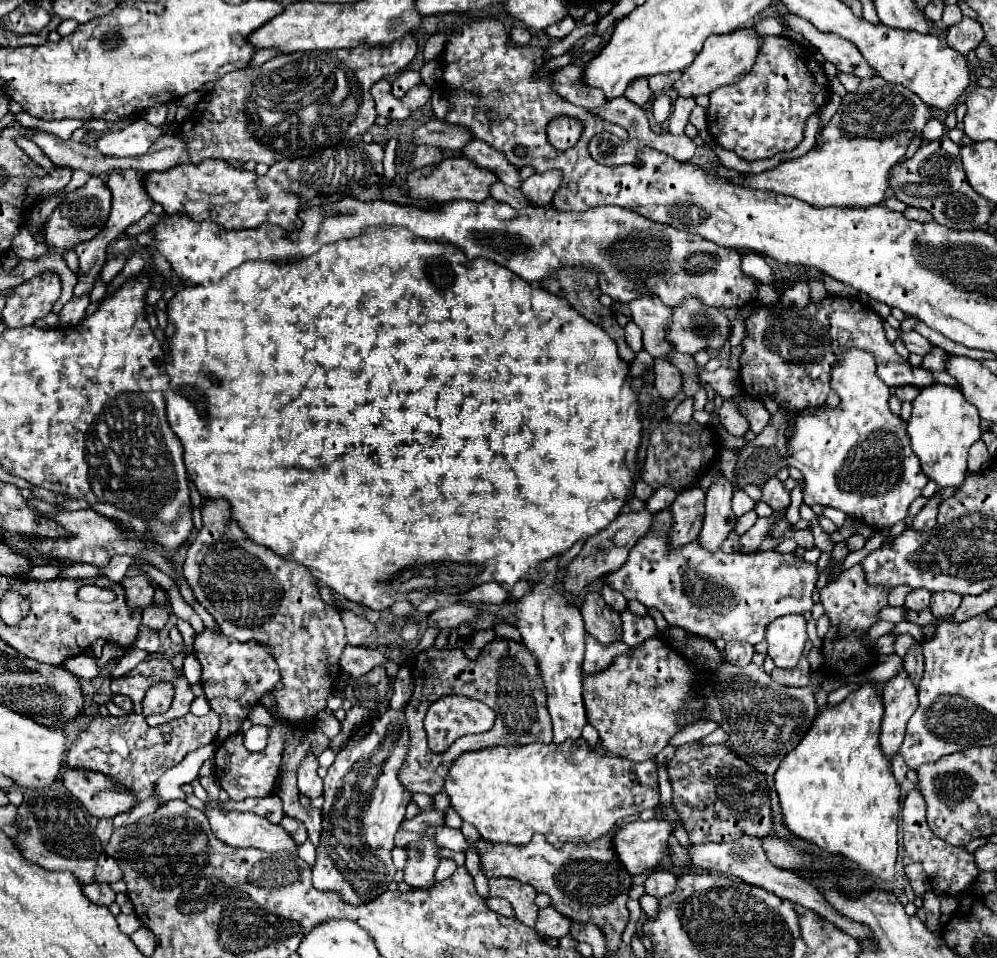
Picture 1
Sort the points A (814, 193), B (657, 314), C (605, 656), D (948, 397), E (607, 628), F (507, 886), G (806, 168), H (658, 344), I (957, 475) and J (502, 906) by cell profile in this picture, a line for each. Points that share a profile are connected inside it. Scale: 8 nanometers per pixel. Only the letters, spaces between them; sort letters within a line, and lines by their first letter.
A G
B H
C
D I
E
F
J

